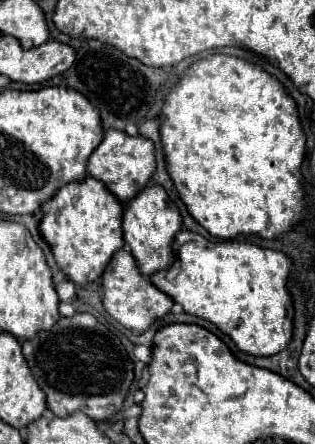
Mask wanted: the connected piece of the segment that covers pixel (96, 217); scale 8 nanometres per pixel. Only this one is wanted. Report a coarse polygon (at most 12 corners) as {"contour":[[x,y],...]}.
{"contour":[[85,176],[43,204],[39,232],[75,284],[123,246],[121,202]]}

